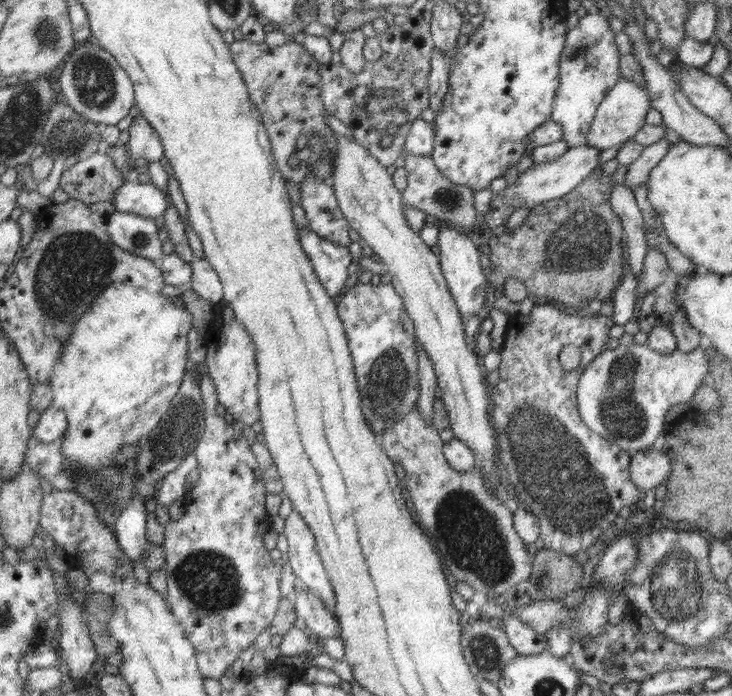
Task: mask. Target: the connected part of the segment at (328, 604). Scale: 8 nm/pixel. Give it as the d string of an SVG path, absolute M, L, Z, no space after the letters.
M296 511L285 518L283 535L288 541L286 561L292 566L297 581L319 596L327 610L336 613L336 599L331 582L322 565L315 536Z

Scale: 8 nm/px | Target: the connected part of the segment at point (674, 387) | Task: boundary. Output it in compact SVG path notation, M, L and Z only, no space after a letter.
M646 343L613 345L604 349L583 370L577 384L577 407L581 420L595 434L632 454L638 450L654 448L666 432L666 413L675 405L688 404L709 374L709 358L701 347L690 352L674 350L670 354L660 354Z

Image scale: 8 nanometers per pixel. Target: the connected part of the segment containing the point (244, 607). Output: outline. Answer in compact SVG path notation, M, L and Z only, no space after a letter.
M208 374L199 375L200 379L200 391L201 397L203 398L203 403L205 406L204 411L204 430L202 437L198 438L196 443L195 452L196 459L198 459L198 478L196 486L194 489L187 490L184 498L184 509L186 512L182 515L180 520L169 521L165 526L164 530L164 541L163 541L163 551L166 555L166 582L168 587L168 595L166 603L169 605L169 609L172 614L177 618L180 626L183 626L186 636L192 643L195 650L195 657L197 658L199 664L199 671L202 673L204 680L208 679L220 679L226 670L232 666L233 662L242 654L243 650L246 650L248 646L252 646L255 643L256 637L263 630L270 627L273 618L275 617L276 611L278 610L279 604L282 600L282 592L280 592L280 579L282 574L281 564L275 564L270 557L270 552L268 552L264 547L263 536L266 532L271 531L271 518L266 512L265 500L267 497L266 493L266 479L258 467L258 462L254 453L252 453L251 443L248 442L247 438L244 436L243 432L240 430L234 430L234 428L225 422L222 416L216 414L215 408L218 406L219 400L217 399L217 388L214 381L209 377Z

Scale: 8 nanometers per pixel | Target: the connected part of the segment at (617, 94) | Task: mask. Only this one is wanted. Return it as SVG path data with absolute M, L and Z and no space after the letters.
M620 78L598 105L587 134L587 144L600 148L602 151L607 148L618 148L629 138L635 137L636 133L646 124L646 113L650 107L647 90L632 80Z

